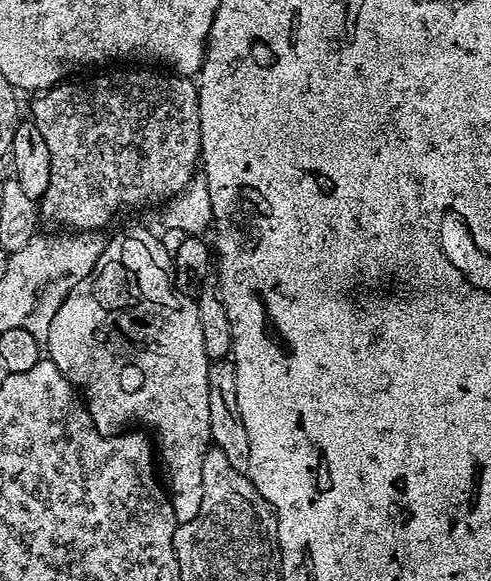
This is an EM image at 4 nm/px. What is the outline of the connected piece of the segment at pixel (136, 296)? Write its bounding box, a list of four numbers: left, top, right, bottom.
[43,228,211,524]

